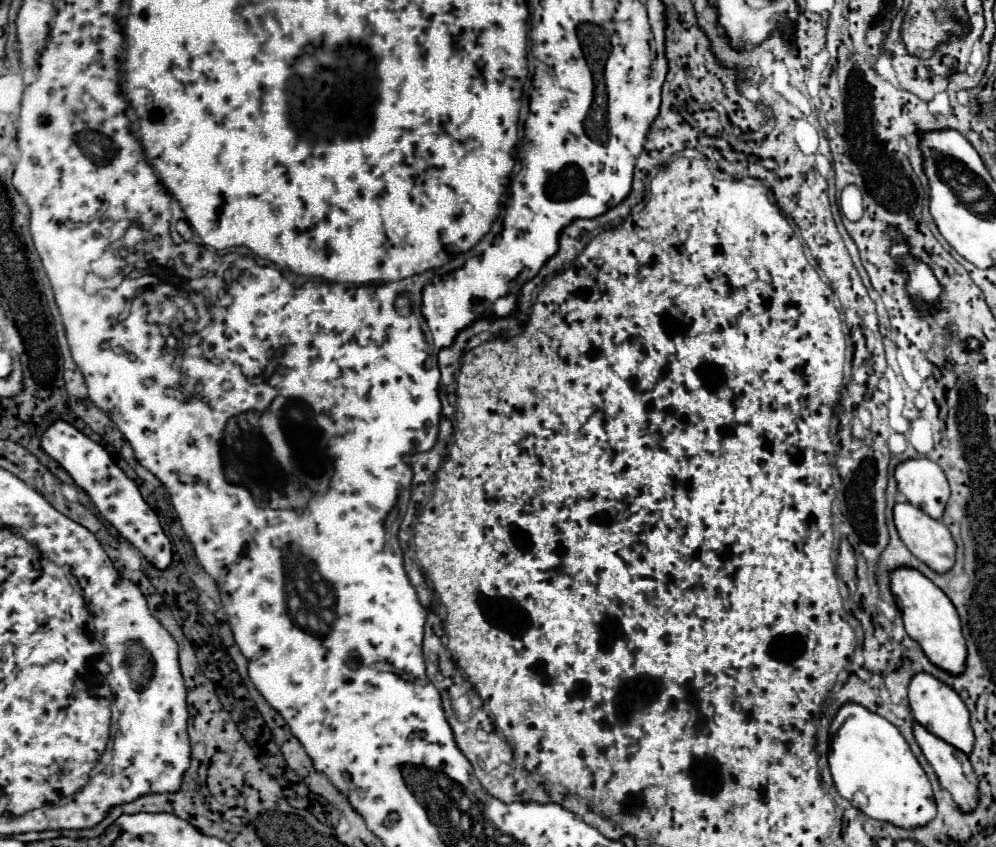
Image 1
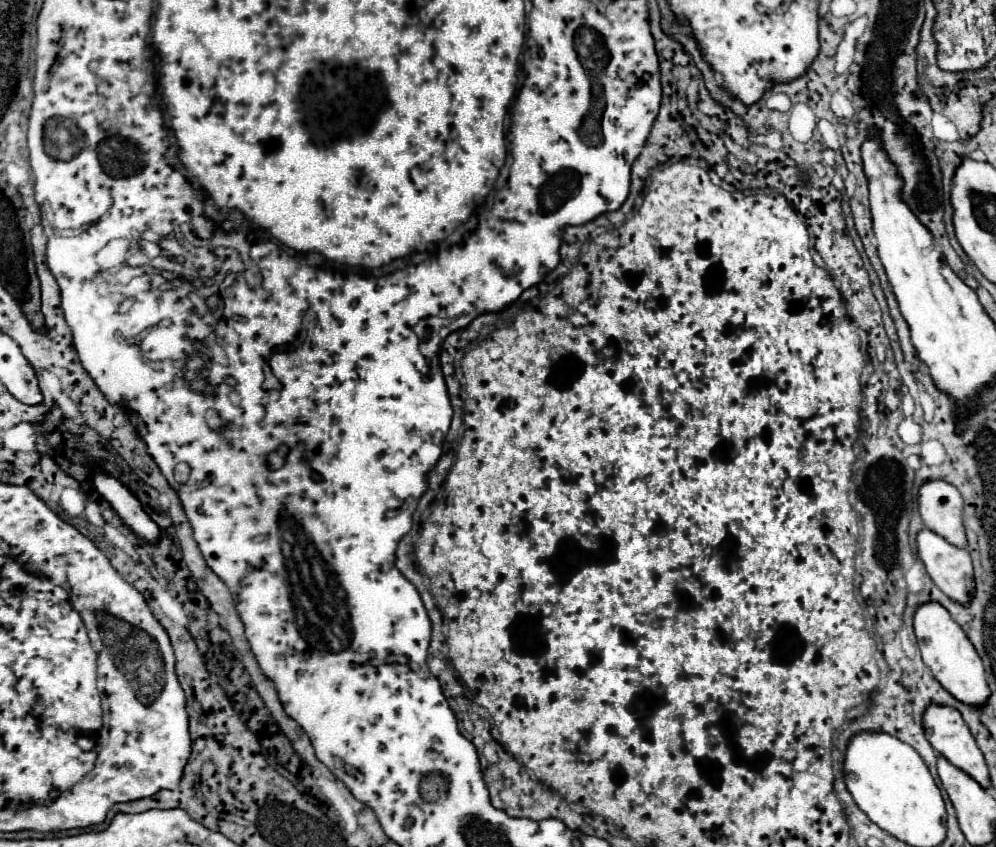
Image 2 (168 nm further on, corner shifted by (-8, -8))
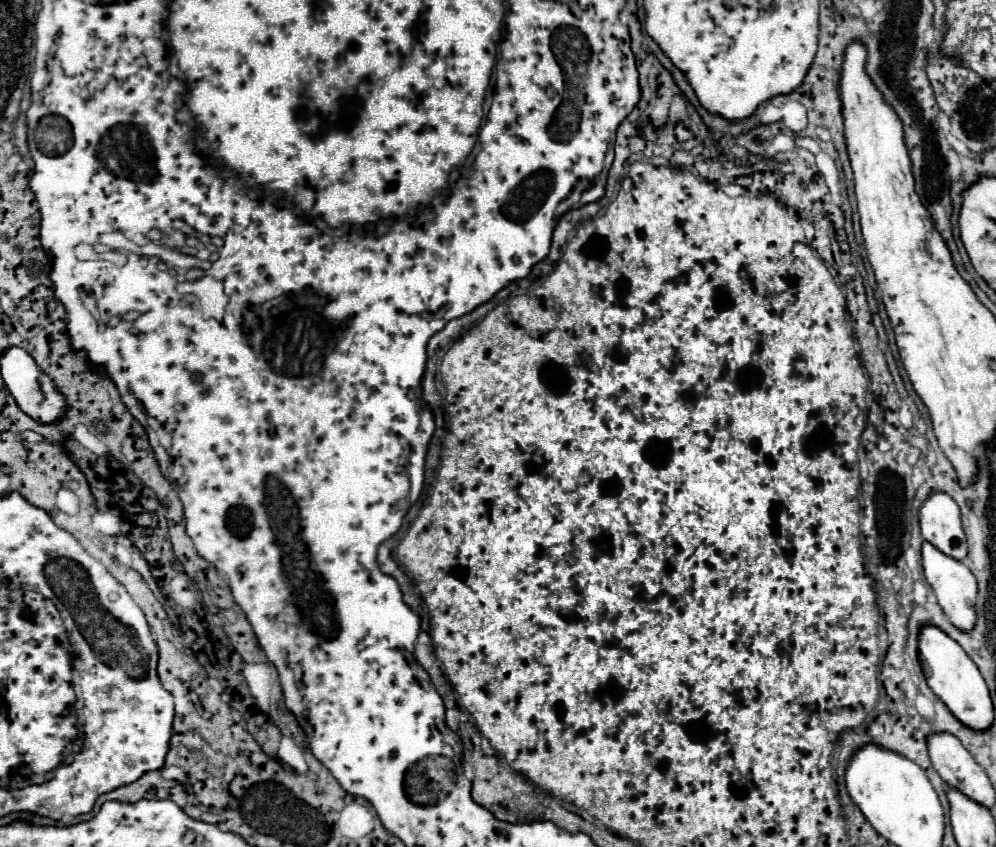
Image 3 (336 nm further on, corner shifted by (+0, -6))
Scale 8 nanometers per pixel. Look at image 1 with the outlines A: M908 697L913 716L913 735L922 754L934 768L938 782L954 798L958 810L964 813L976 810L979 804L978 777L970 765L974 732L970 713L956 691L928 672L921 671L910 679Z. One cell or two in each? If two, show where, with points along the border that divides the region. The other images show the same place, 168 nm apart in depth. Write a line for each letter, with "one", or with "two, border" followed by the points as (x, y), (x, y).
A: two, border (915, 722), (919, 722), (931, 732), (968, 755)

